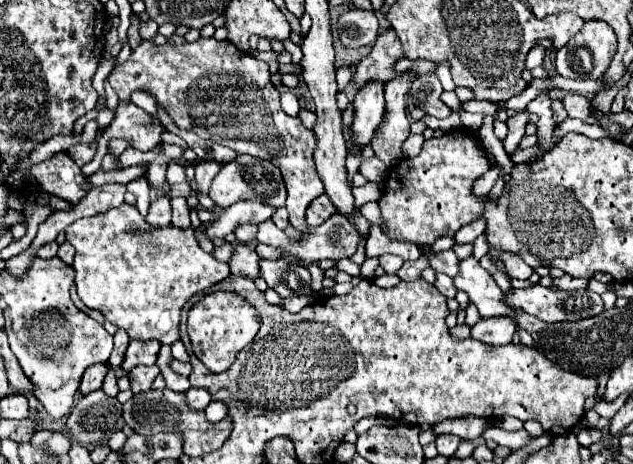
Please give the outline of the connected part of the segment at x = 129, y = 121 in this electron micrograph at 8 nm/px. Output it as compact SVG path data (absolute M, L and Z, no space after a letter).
M120 103L118 109L116 109L114 121L108 125L104 135L100 137L100 149L102 149L102 145L106 149L106 143L110 139L126 139L126 141L130 141L130 147L140 149L140 151L148 151L148 149L152 149L152 147L156 147L160 143L160 133L162 133L162 127L158 123L154 123L148 113L144 113L134 103Z

